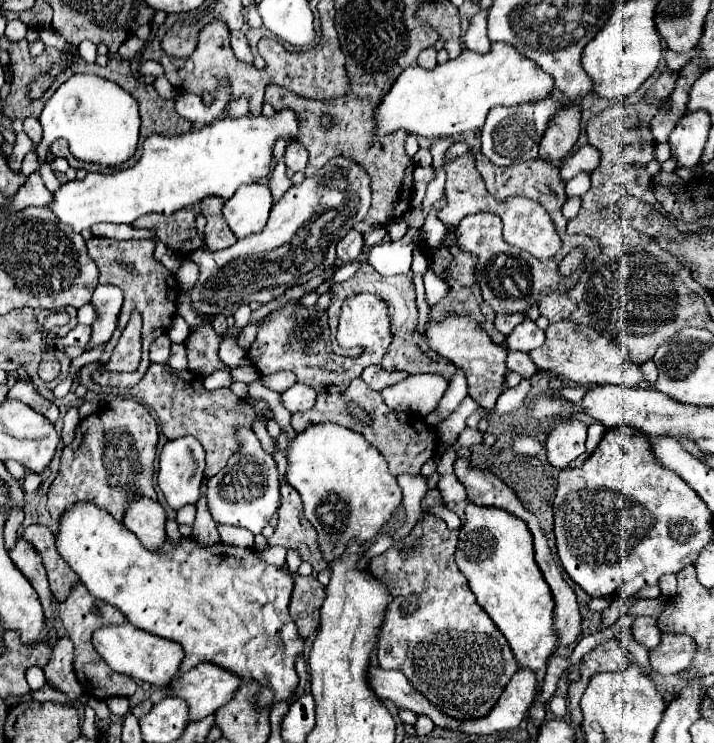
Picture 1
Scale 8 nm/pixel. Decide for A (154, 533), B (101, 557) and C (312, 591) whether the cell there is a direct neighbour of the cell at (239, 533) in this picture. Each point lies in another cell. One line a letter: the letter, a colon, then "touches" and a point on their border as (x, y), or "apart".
A: apart
B: touches (236, 546)
C: apart

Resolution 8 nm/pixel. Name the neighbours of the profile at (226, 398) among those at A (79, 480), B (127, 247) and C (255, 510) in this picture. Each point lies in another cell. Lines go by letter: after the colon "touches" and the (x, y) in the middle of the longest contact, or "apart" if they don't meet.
A: touches (149, 410)
B: touches (144, 374)
C: touches (234, 452)

